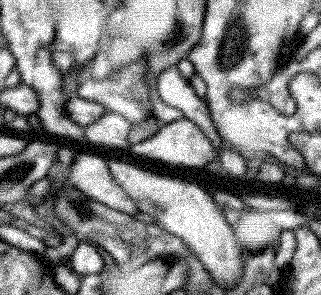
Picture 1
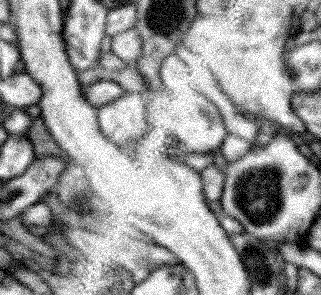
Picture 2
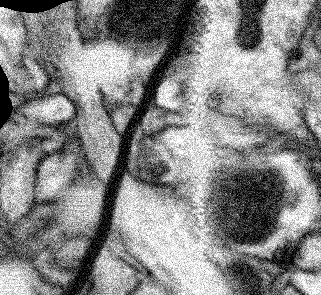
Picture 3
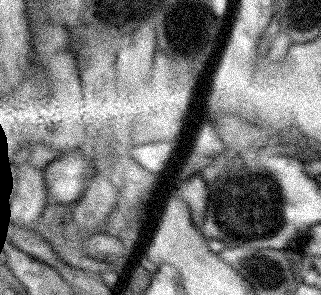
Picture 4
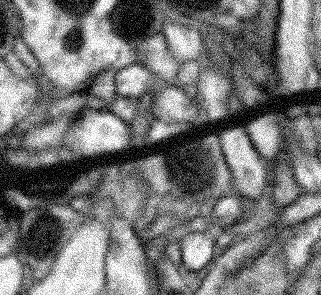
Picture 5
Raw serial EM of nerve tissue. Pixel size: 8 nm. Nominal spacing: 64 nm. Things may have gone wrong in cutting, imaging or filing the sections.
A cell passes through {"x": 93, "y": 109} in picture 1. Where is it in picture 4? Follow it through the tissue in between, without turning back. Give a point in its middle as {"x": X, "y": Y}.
{"x": 151, "y": 130}

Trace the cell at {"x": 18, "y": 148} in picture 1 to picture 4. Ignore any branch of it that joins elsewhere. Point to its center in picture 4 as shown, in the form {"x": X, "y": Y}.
{"x": 67, "y": 179}

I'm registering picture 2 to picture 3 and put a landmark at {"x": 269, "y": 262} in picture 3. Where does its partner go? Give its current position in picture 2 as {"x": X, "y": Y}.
{"x": 281, "y": 244}

